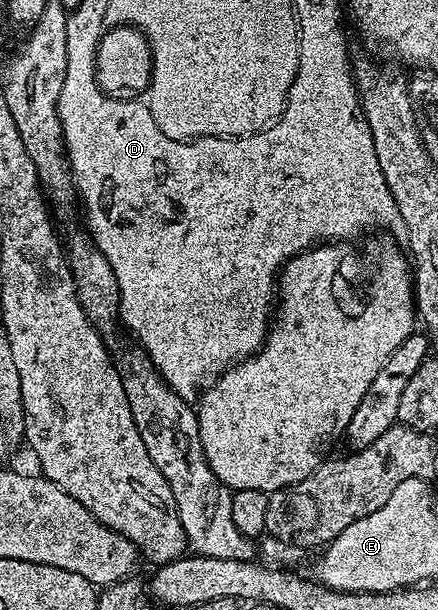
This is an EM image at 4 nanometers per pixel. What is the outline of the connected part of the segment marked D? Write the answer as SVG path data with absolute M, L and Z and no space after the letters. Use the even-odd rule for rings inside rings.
M319 73L319 85L313 85L309 93L309 77L297 77L301 93L293 93L291 115L269 138L259 139L257 135L243 138L236 147L227 143L201 141L201 145L173 145L173 141L159 139L152 115L144 100L134 99L122 103L103 99L95 91L95 85L69 85L69 93L59 95L59 119L65 136L65 150L69 155L69 169L73 173L73 184L77 186L80 204L85 204L85 225L88 236L97 250L111 263L119 283L121 308L119 321L133 332L138 346L148 353L153 366L161 372L161 378L183 398L193 403L199 394L214 379L221 376L230 365L252 357L269 333L271 318L275 313L275 294L279 289L279 274L285 264L298 253L314 248L318 243L341 243L346 239L357 239L364 229L373 224L397 225L401 220L399 207L383 179L379 159L375 159L375 147L369 125L361 111L357 87L353 77L341 77L341 73Z

